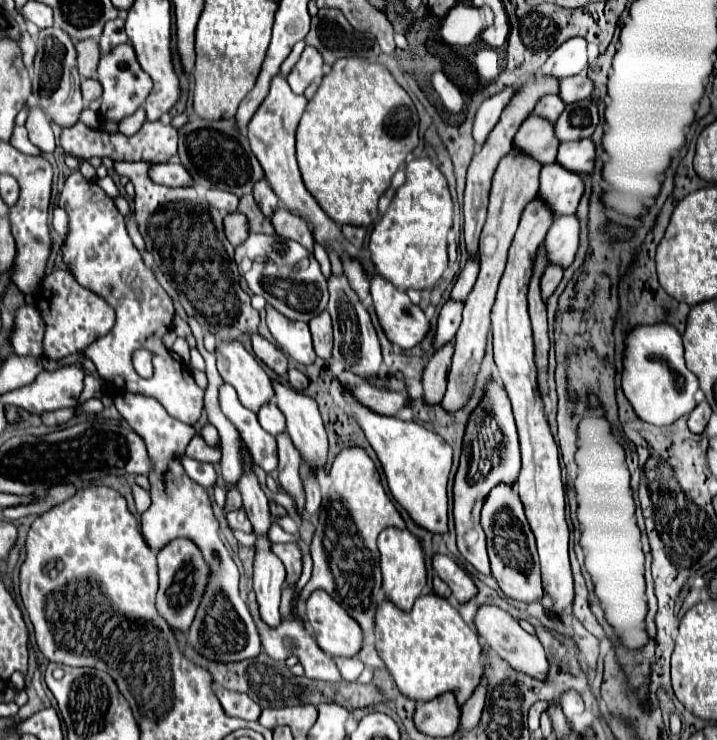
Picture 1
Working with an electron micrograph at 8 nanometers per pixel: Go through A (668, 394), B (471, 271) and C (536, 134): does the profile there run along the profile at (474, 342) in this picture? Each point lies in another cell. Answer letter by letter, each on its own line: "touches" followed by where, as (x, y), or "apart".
A: apart
B: touches (475, 279)
C: touches (527, 156)

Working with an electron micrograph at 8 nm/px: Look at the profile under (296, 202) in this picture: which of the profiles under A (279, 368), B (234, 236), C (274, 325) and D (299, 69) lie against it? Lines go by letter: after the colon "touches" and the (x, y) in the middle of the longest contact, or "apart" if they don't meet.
A: apart
B: apart
C: apart
D: touches (292, 89)

